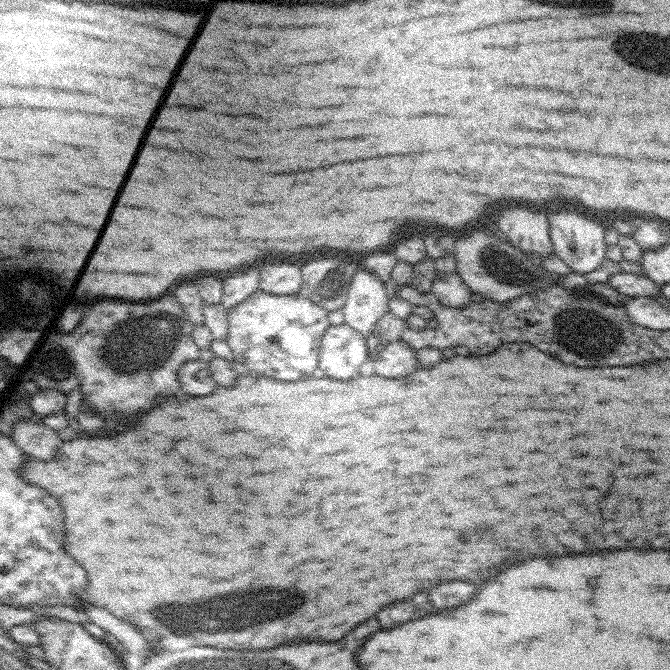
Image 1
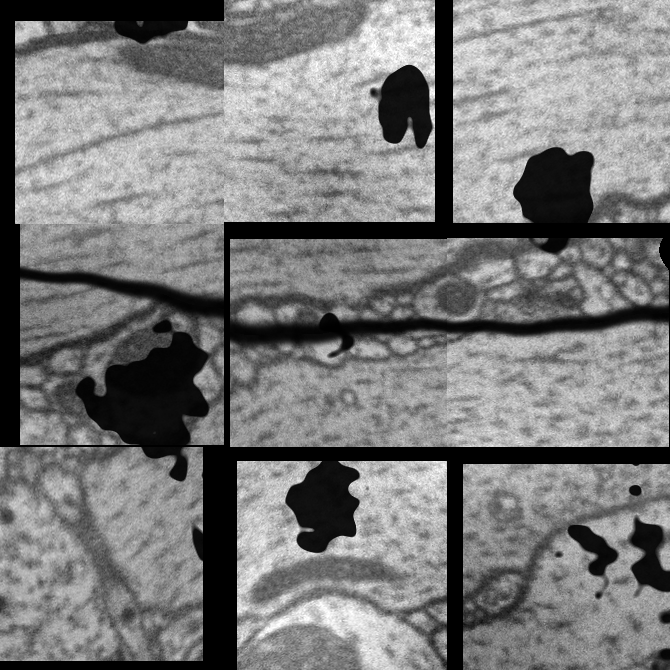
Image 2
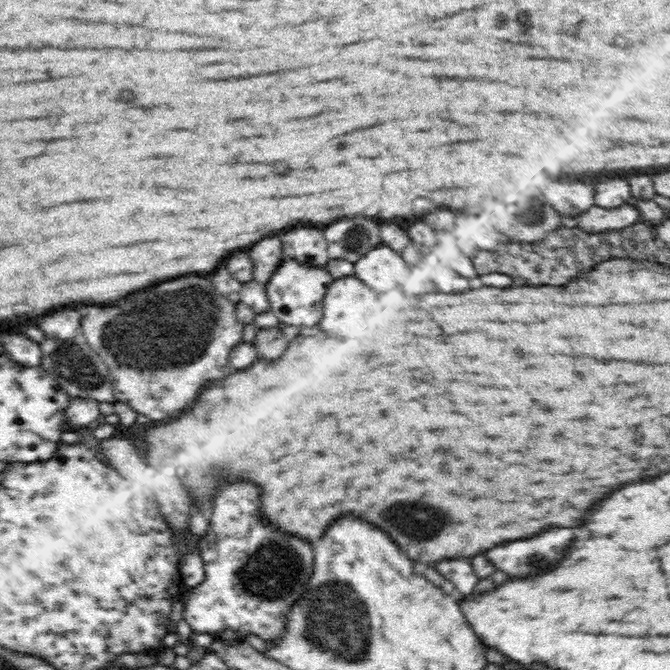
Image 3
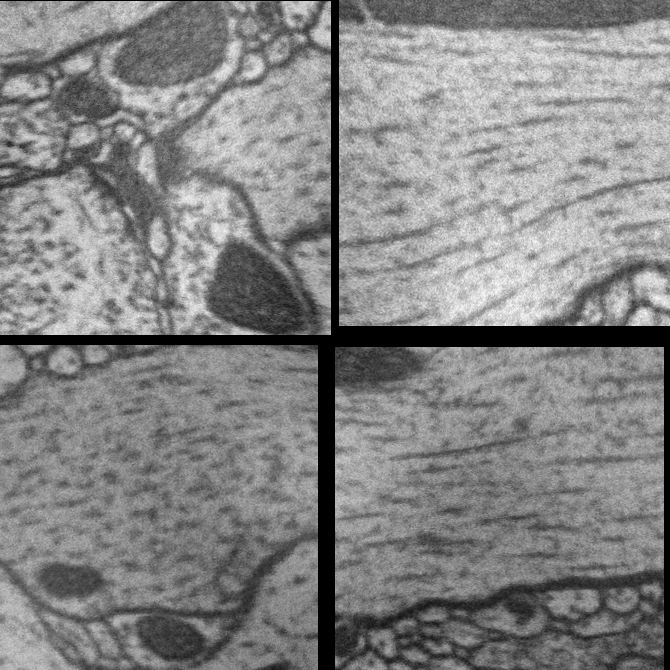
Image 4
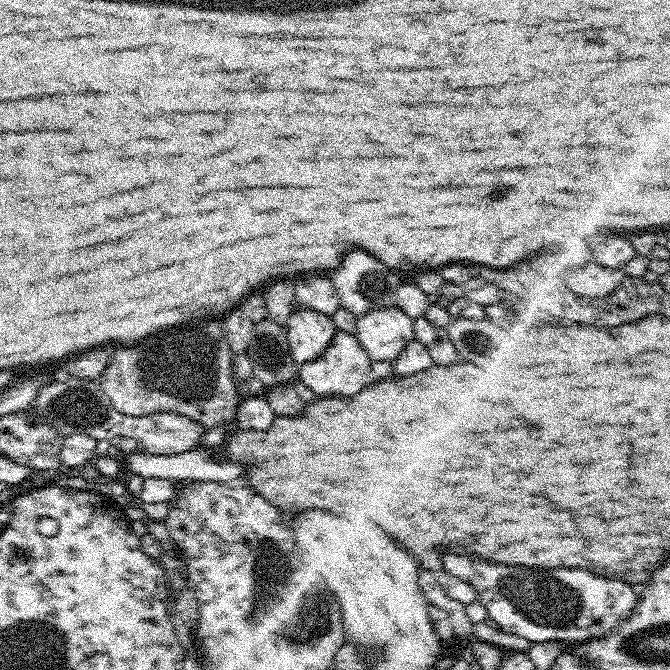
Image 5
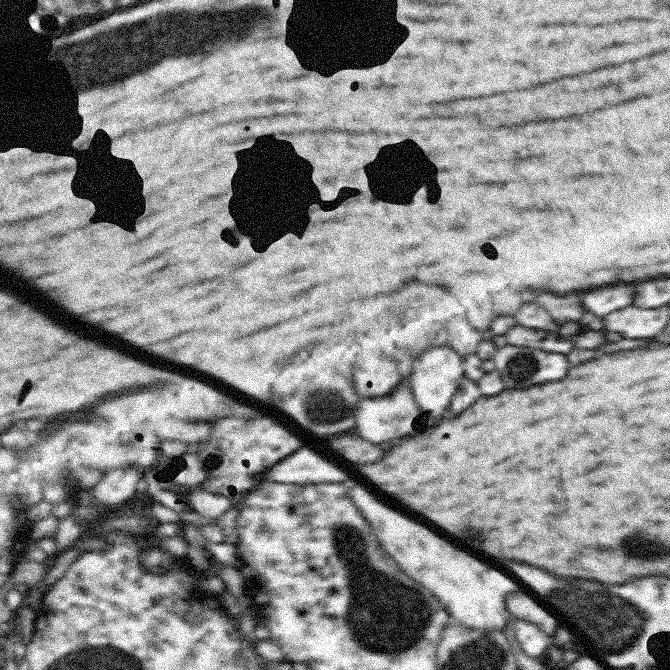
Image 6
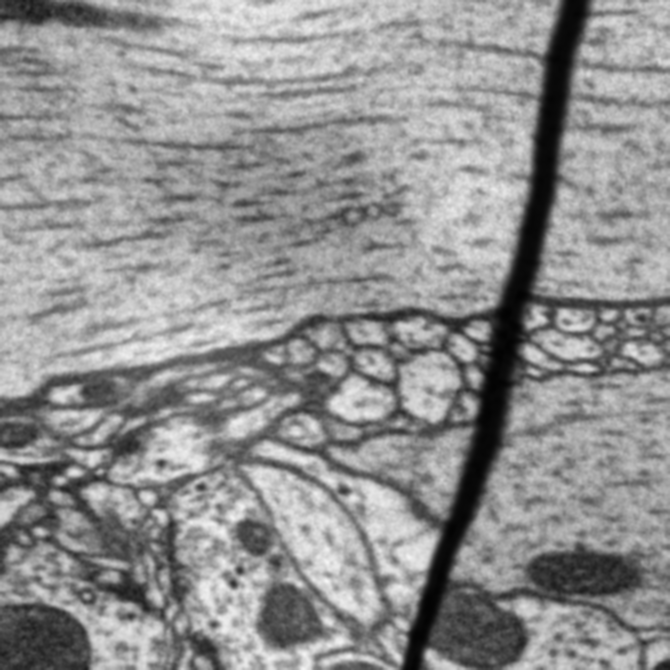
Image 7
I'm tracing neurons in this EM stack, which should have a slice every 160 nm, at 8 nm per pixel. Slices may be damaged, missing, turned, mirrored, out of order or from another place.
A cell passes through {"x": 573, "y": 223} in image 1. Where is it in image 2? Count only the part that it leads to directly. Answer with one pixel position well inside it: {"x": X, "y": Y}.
{"x": 535, "y": 264}

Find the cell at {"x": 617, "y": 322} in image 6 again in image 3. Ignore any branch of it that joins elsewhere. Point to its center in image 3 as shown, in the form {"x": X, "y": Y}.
{"x": 596, "y": 220}

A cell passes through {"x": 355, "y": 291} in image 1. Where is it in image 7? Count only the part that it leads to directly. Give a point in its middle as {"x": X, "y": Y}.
{"x": 428, "y": 382}

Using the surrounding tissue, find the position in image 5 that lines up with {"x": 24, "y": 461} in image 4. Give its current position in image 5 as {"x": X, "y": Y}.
{"x": 381, "y": 456}

